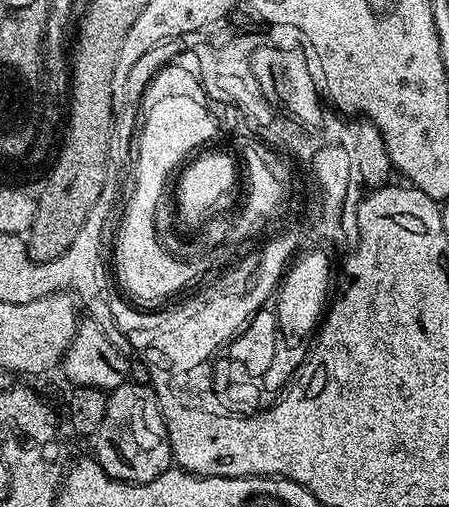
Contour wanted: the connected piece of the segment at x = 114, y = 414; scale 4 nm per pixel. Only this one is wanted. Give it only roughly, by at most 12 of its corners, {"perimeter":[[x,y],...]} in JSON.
{"perimeter":[[150,384],[110,390],[93,438],[112,481],[145,485],[172,468]]}

